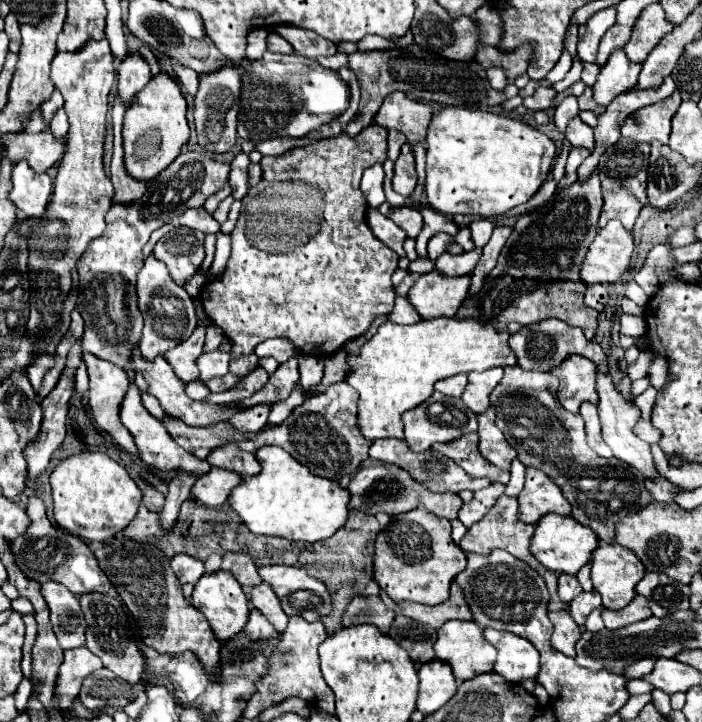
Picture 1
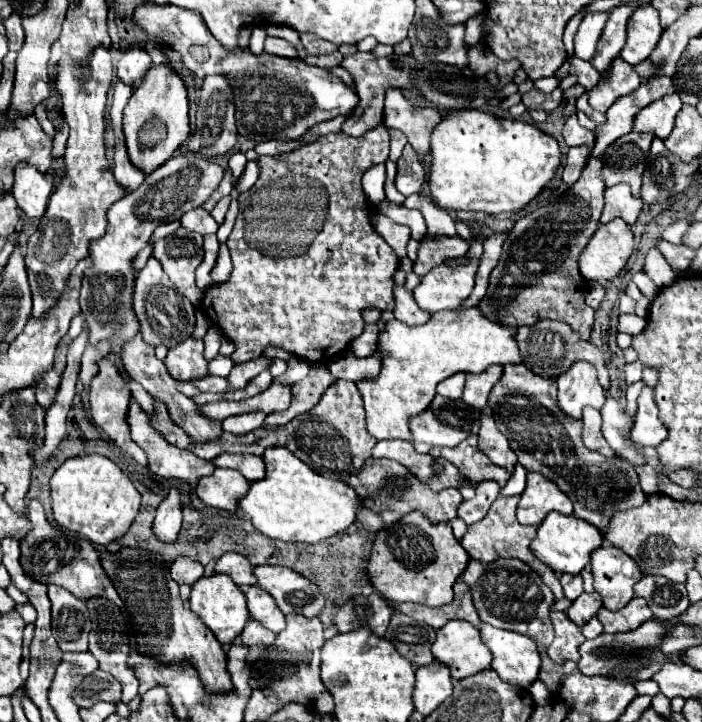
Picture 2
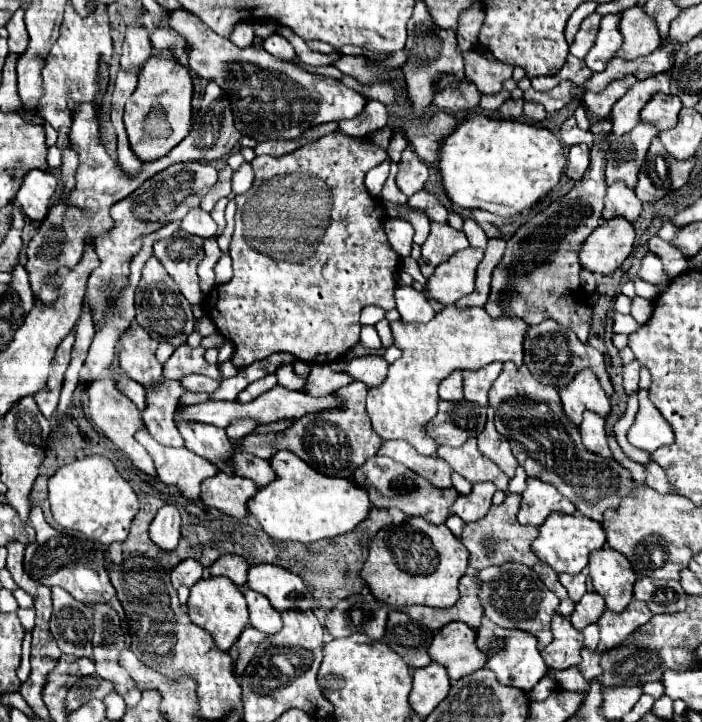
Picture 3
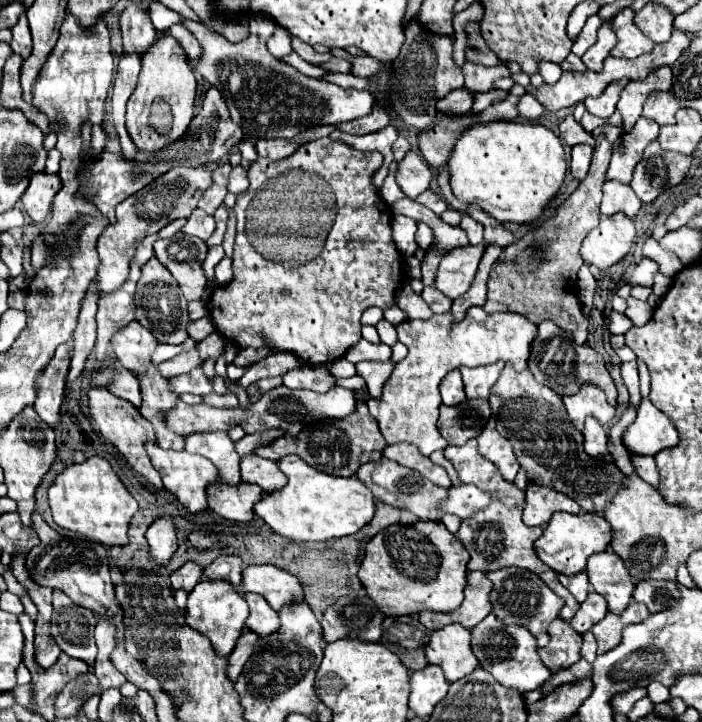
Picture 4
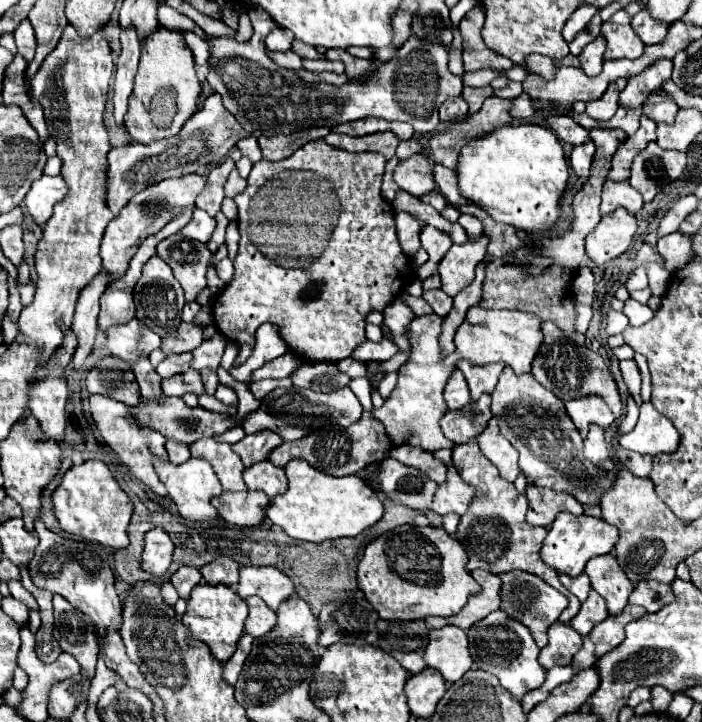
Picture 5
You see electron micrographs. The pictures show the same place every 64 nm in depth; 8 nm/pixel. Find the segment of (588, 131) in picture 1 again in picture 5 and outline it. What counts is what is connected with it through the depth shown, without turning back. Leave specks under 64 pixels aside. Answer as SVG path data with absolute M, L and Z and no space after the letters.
M548 116L546 118L546 126L552 128L552 132L566 144L570 146L578 146L590 140L588 130L584 130L582 126L578 126L572 118L566 116Z

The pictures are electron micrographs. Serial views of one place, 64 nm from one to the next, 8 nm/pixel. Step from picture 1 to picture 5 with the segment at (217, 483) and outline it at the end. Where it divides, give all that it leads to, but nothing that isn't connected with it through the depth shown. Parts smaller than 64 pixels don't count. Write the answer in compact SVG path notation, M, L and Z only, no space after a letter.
M222 492L216 500L216 510L220 516L234 526L260 526L264 520L264 510L270 506L270 498L264 492Z

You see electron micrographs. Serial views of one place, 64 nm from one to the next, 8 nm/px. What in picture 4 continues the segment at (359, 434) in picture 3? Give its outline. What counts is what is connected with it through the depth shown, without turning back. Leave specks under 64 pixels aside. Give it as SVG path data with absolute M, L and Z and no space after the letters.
M358 402L356 412L352 416L348 416L348 420L326 424L326 428L310 428L310 430L300 432L300 436L282 436L282 438L274 440L272 444L258 446L256 454L260 458L268 458L268 460L274 460L274 462L278 462L282 456L296 454L306 464L310 464L312 468L316 468L320 472L326 472L326 474L332 474L332 476L354 476L356 470L364 462L380 460L382 450L386 446L388 446L388 442L384 440L382 432L378 430L376 420L368 412L368 408L362 402Z

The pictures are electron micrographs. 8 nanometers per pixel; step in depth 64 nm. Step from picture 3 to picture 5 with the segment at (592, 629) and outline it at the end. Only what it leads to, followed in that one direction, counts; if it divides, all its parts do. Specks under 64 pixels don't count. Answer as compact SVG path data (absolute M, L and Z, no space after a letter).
M588 636L584 638L584 644L582 644L582 648L576 652L576 656L572 658L572 668L576 668L576 672L578 670L584 670L584 668L588 668L588 666L592 666L596 662L596 658L594 658L594 648L592 648L592 642L588 640Z

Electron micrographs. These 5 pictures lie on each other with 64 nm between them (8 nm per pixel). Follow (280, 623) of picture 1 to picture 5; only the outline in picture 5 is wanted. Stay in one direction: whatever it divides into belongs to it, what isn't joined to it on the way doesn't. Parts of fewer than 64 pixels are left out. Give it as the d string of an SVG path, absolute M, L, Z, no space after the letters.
M258 596L248 598L246 604L248 604L248 618L244 622L244 630L250 636L264 636L266 632L270 632L276 624L276 612L270 610Z

